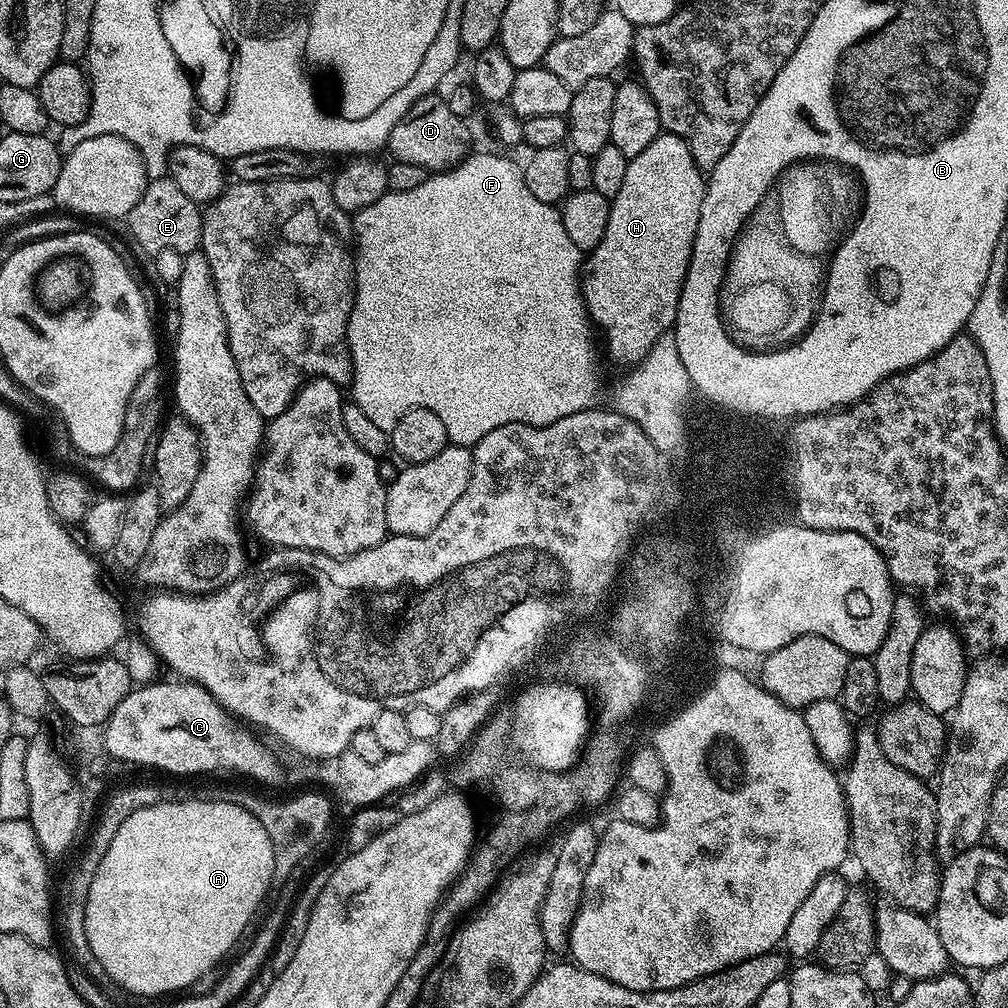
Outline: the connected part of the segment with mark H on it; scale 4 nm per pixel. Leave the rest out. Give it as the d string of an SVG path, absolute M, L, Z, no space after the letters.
M662 134L654 138L642 154L629 159L626 182L622 182L622 190L610 200L612 209L606 234L602 242L587 253L580 273L584 305L588 307L593 325L604 331L604 344L610 359L629 366L639 365L660 337L675 325L705 187L705 173L694 162L690 146L677 136Z

